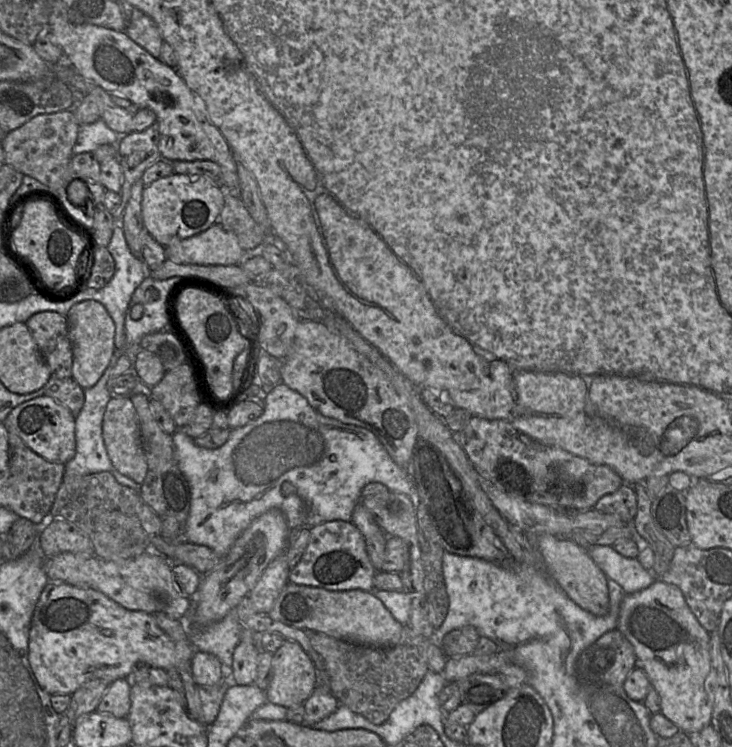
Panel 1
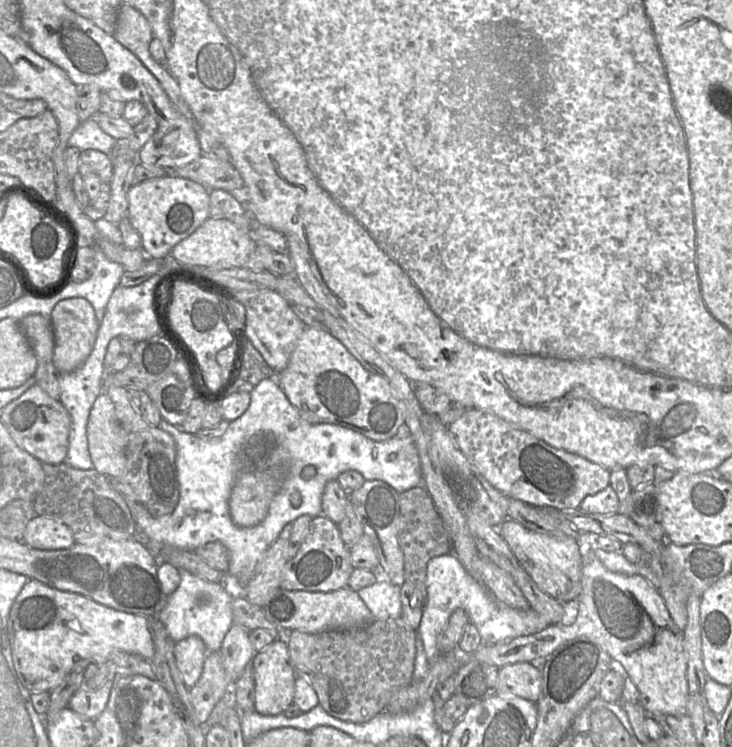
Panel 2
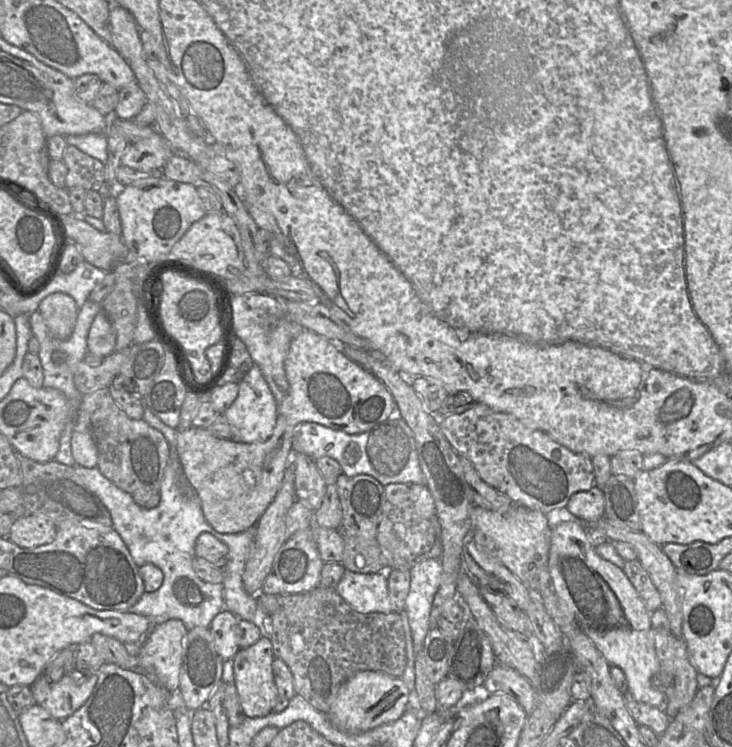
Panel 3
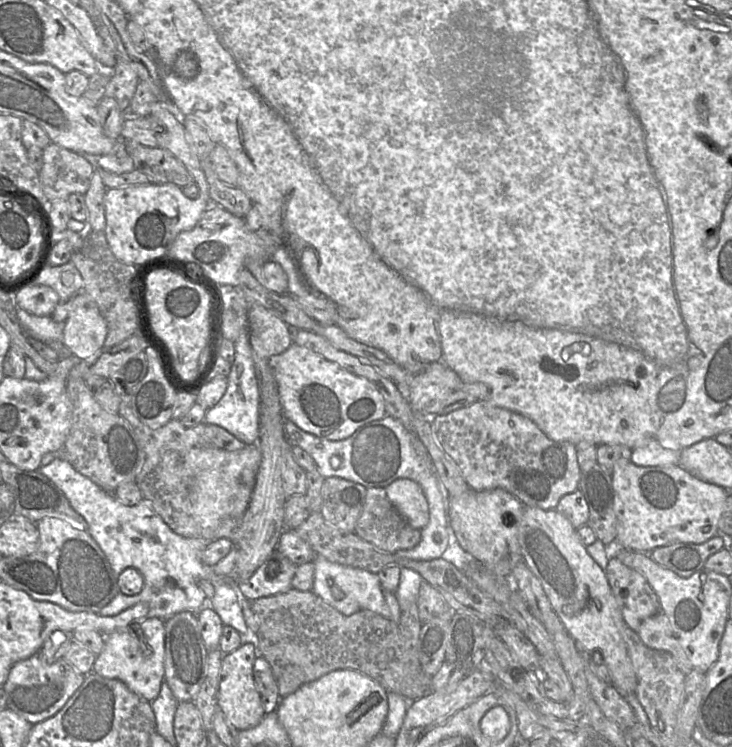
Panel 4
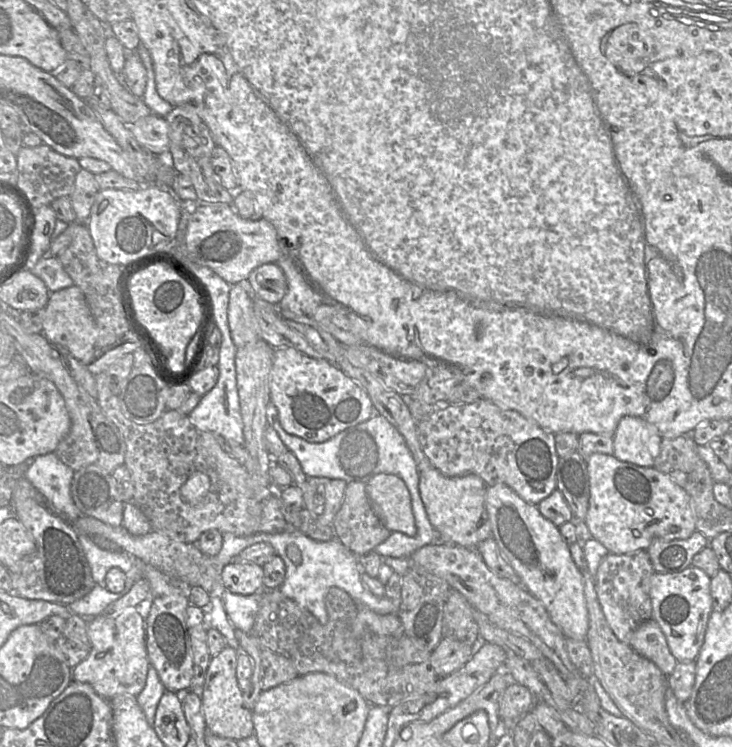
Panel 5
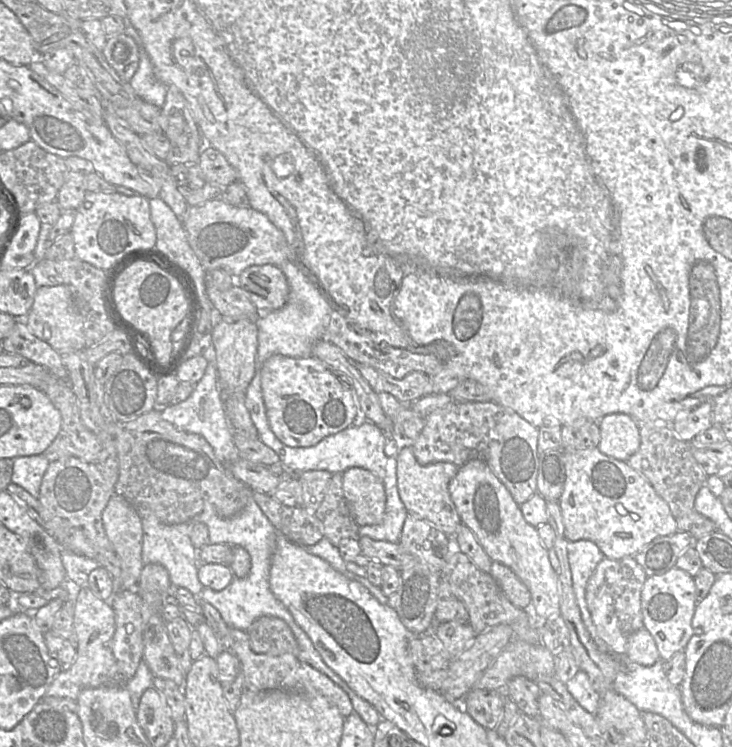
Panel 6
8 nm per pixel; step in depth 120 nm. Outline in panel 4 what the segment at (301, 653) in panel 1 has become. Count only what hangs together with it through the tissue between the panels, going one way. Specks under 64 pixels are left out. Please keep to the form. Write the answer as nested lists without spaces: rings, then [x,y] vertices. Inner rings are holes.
[[[244,643],[236,650],[224,654],[221,660],[217,707],[238,731],[256,726],[265,715],[261,694],[257,691],[253,679],[253,664],[257,656],[256,645]]]

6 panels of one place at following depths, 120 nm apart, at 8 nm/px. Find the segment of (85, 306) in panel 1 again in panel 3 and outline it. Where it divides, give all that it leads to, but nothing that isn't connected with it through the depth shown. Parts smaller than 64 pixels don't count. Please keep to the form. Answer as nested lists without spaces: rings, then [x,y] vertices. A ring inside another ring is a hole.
[[[52,293],[39,304],[38,310],[52,336],[64,340],[75,327],[79,306],[75,300],[64,293]]]

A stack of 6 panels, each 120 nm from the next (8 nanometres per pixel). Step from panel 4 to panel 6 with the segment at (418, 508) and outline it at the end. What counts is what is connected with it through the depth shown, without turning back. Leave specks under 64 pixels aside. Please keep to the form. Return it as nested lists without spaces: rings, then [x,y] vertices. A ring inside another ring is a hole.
[[[349,468],[342,473],[342,488],[351,515],[359,526],[382,522],[386,493],[380,478],[363,468]]]

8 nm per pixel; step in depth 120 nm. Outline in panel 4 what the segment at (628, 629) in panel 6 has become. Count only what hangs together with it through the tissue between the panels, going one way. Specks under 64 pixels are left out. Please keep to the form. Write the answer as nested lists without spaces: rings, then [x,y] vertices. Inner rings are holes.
[[[612,556],[604,571],[630,629],[637,631],[647,618],[660,612],[656,593],[637,570],[625,565],[617,556]]]

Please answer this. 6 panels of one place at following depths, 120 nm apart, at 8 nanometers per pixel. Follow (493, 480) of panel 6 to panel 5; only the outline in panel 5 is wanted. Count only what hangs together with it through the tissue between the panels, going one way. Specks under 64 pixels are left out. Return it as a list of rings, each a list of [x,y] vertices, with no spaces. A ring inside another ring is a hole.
[[[503,484],[487,487],[485,512],[491,527],[492,539],[521,579],[522,586],[541,602],[551,621],[561,629],[566,638],[585,641],[589,628],[589,615],[584,596],[584,578],[573,561],[569,544],[561,536],[558,527],[543,517],[536,506],[526,503]]]

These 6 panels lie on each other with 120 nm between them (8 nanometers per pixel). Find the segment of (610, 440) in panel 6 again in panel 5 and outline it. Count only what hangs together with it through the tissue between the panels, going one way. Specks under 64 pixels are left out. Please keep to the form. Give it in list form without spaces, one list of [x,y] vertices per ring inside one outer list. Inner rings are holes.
[[[624,416],[613,433],[613,456],[638,466],[653,467],[662,437],[654,425],[642,418]]]

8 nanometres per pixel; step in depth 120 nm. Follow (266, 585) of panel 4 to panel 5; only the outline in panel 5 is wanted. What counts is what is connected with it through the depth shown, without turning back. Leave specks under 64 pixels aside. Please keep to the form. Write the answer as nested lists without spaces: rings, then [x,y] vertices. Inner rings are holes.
[[[232,562],[221,570],[223,584],[228,592],[252,595],[265,590],[263,567],[252,563]]]

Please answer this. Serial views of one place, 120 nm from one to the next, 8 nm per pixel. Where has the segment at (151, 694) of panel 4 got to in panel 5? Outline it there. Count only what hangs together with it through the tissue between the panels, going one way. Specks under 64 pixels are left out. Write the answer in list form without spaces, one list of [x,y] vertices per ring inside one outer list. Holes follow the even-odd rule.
[[[129,607],[118,615],[101,614],[87,619],[91,643],[88,656],[72,668],[72,682],[89,684],[95,692],[110,700],[118,695],[136,696],[143,690],[150,668],[146,647],[145,618]]]

